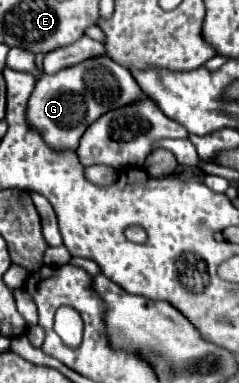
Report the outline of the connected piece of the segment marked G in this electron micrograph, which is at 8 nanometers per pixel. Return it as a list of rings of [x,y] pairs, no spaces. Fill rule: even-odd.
[[[107,56],[69,66],[57,74],[43,74],[27,104],[27,124],[41,134],[45,144],[53,150],[75,150],[83,132],[99,120],[105,112],[129,106],[143,98],[143,90],[127,68]]]

